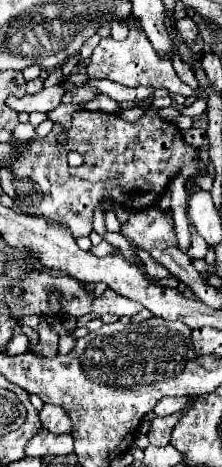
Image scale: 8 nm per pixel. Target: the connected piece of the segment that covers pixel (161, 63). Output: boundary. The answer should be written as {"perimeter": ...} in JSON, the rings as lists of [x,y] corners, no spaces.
{"perimeter":[[[134,19],[130,23],[130,33],[124,41],[116,41],[112,37],[106,37],[98,43],[98,47],[94,49],[90,63],[86,67],[86,75],[90,79],[110,79],[116,81],[120,85],[126,87],[138,87],[138,85],[152,85],[154,89],[168,89],[174,94],[190,97],[194,91],[181,81],[180,77],[176,77],[176,71],[172,67],[172,61],[168,57],[160,57],[154,47],[150,45],[140,19]]]}

